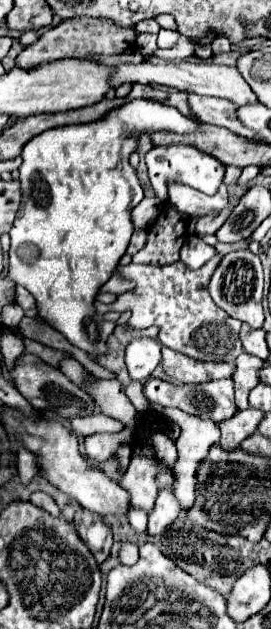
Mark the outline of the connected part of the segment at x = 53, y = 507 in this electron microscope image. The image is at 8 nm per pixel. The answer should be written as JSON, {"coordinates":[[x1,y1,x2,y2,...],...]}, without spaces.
{"coordinates":[[40,491,32,493,30,503,34,503,34,505,36,505,36,507,40,507,40,509,44,509,44,511,46,511,46,513,50,513,52,517,58,517,58,515,60,515,58,505,56,505,56,503,54,503,54,499,52,499,50,495,46,495,46,493,40,493]]}

